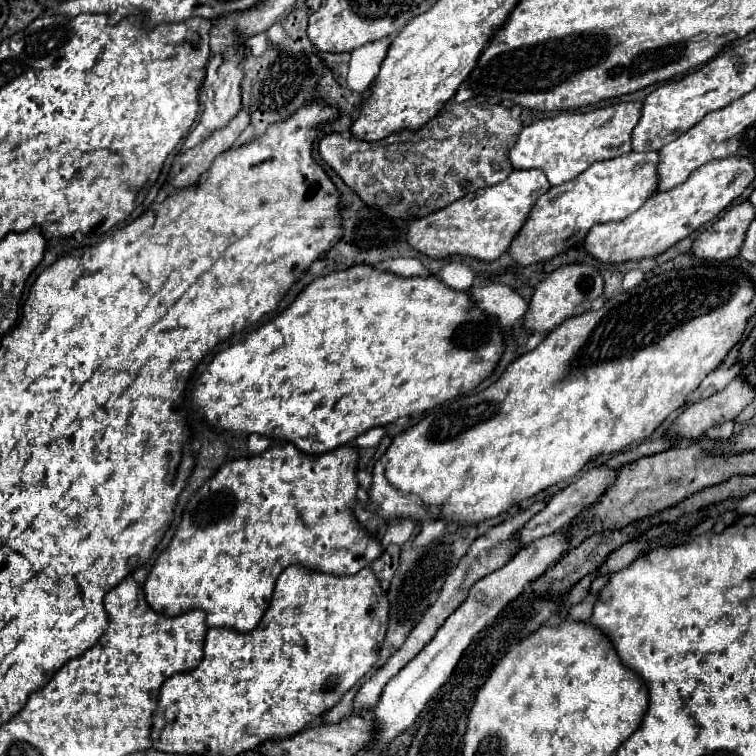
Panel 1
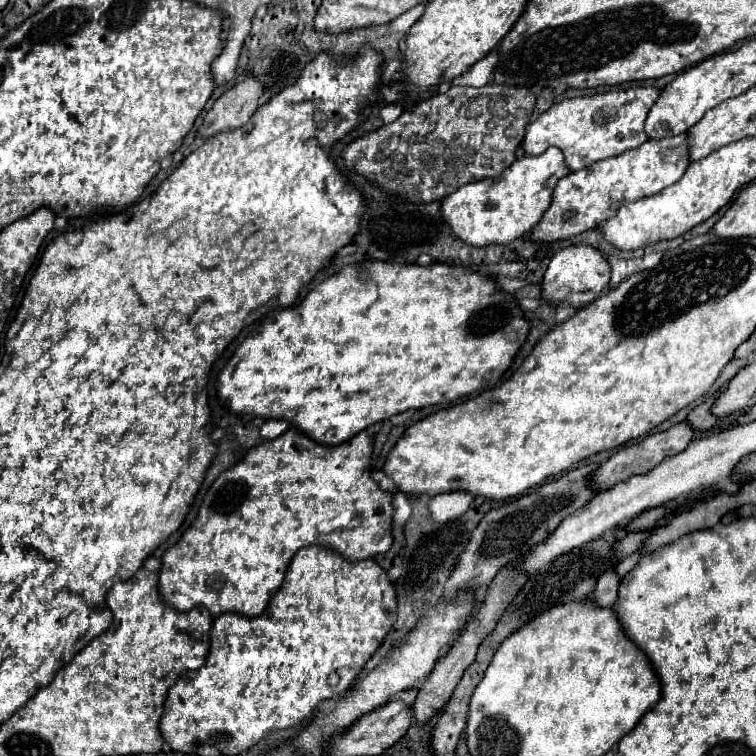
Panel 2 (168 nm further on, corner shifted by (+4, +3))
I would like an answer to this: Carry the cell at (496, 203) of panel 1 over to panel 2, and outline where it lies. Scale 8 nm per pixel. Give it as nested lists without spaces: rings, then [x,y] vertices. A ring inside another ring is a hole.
[[[558,147],[546,149],[538,157],[516,159],[500,177],[462,185],[456,193],[442,199],[442,219],[450,225],[454,237],[470,247],[486,247],[494,243],[510,243],[534,227],[548,209],[554,185],[568,175],[562,151]]]

